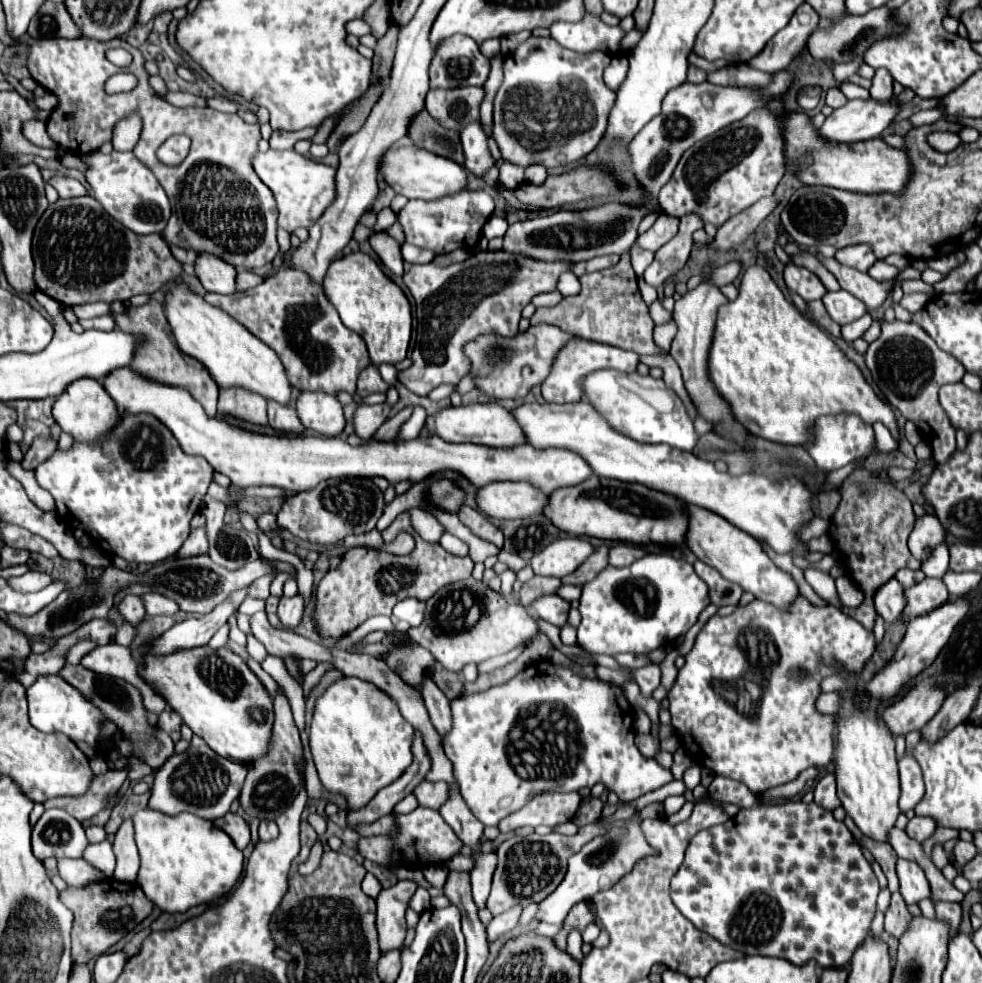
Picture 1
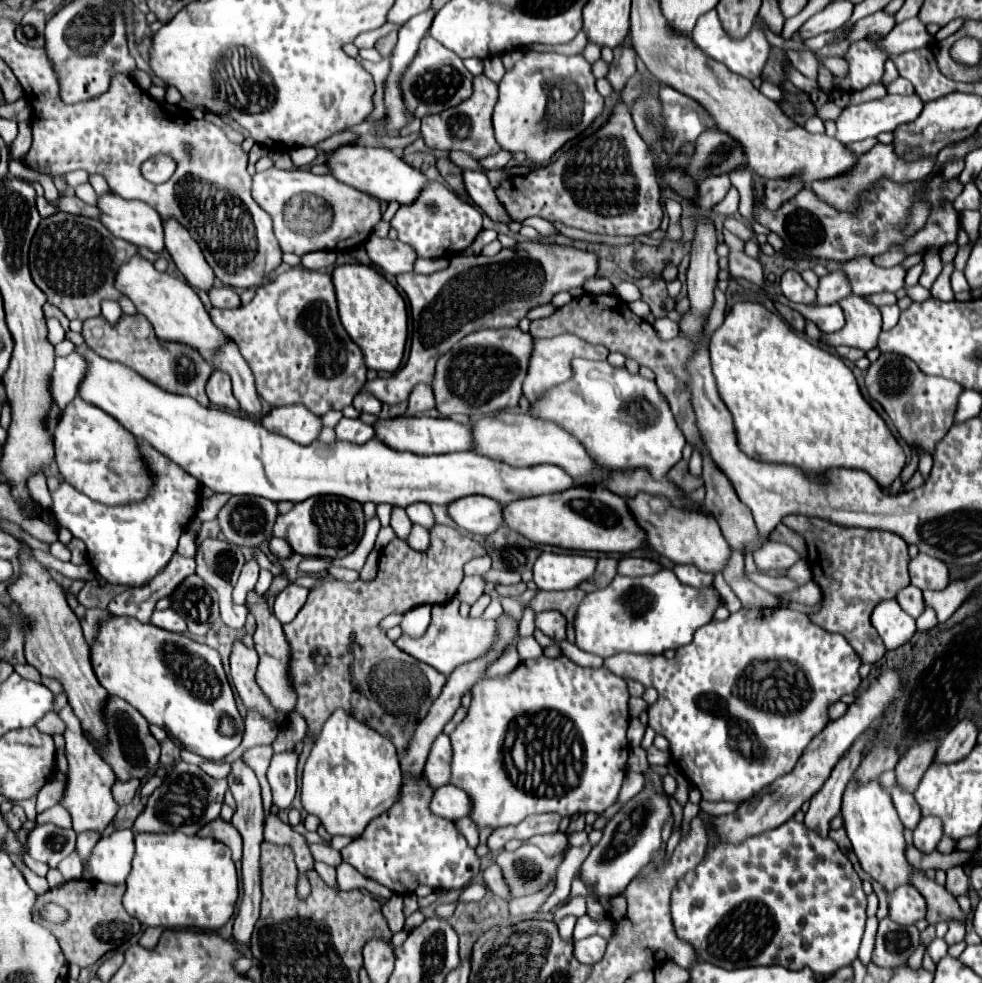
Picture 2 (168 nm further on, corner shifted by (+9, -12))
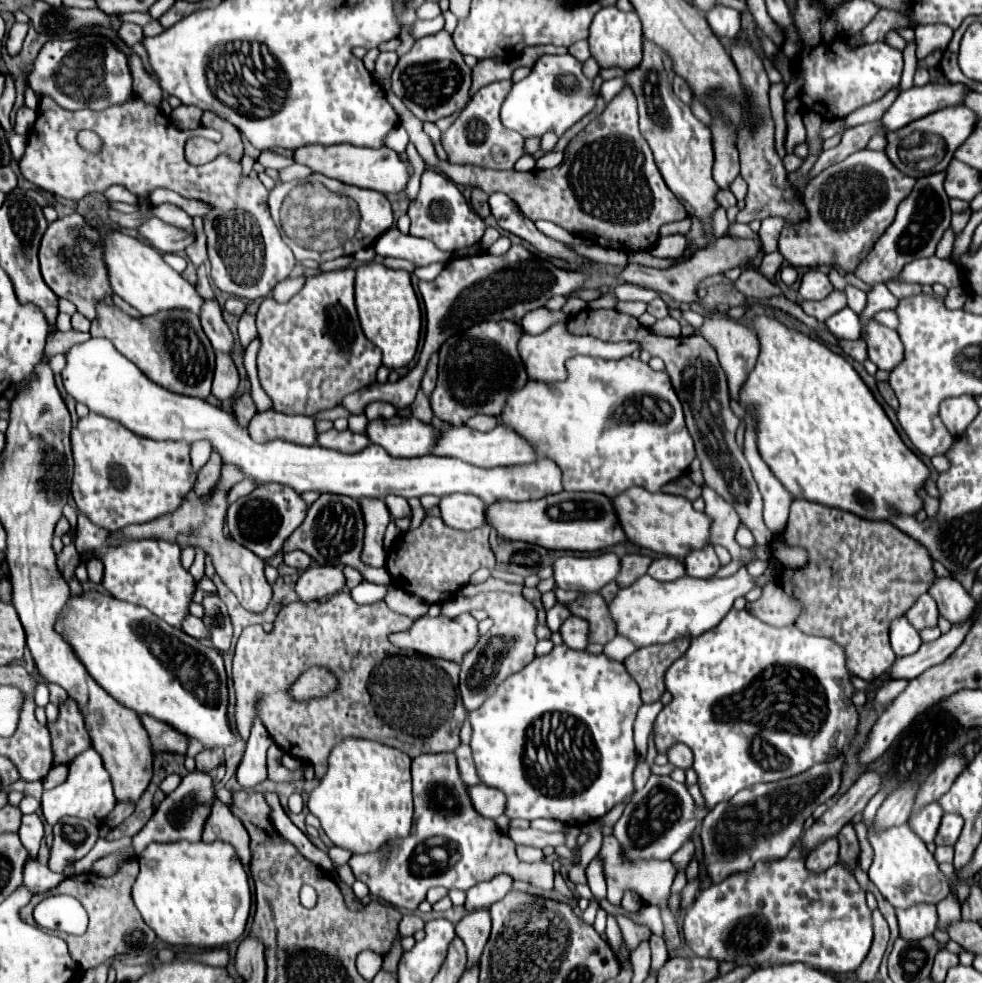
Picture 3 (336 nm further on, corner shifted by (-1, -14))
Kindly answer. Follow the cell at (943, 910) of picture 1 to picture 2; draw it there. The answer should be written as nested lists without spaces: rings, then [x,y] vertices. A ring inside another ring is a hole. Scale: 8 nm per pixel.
[[[936,938],[936,940],[928,946],[928,954],[932,956],[932,960],[934,960],[936,964],[946,956],[946,950],[948,950],[948,944],[946,944],[944,940],[940,940],[940,938]]]

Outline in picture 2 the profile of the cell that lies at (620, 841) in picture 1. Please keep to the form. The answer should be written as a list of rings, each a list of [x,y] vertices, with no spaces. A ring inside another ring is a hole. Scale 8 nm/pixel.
[[[646,778],[644,788],[606,822],[600,844],[590,850],[582,864],[582,882],[592,884],[598,896],[622,894],[630,880],[652,860],[652,854],[662,846],[662,828],[670,816],[670,796],[656,792],[652,782]]]

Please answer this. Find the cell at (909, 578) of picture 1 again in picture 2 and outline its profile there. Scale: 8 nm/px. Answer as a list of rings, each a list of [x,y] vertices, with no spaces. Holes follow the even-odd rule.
[[[906,586],[904,590],[900,590],[898,596],[896,596],[896,600],[902,606],[902,610],[908,612],[912,618],[918,618],[924,612],[922,590],[918,590],[916,586]]]

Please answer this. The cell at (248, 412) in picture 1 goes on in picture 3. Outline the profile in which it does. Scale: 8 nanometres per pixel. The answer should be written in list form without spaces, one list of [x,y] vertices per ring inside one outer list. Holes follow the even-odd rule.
[[[216,356],[216,370],[214,370],[214,382],[212,382],[212,394],[218,400],[232,400],[238,394],[238,370],[234,360],[230,356]]]

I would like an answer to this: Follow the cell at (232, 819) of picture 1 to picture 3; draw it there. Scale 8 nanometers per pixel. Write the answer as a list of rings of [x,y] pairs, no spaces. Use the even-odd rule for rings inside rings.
[[[220,800],[214,802],[212,814],[206,820],[206,826],[202,832],[202,840],[204,842],[214,842],[214,840],[228,842],[234,846],[240,862],[244,866],[250,864],[250,836],[248,836],[244,824]]]

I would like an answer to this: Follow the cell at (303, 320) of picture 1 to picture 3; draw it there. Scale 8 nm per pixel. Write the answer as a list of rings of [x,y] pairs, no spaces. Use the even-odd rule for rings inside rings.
[[[354,268],[330,270],[318,276],[308,276],[302,290],[288,302],[280,304],[272,296],[264,298],[256,314],[260,352],[258,352],[258,376],[264,392],[272,398],[272,408],[278,412],[294,412],[316,416],[318,412],[336,408],[342,398],[376,382],[376,370],[382,364],[382,356],[374,344],[362,334],[358,314],[354,308]]]

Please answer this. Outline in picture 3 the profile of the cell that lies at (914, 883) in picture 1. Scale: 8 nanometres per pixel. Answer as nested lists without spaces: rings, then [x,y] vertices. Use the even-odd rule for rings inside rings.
[[[914,904],[906,910],[898,910],[900,934],[908,940],[920,940],[936,930],[938,914],[934,904]]]

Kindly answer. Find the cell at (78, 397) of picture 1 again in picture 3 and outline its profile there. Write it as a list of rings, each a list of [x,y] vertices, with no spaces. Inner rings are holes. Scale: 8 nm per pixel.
[[[90,412],[80,418],[70,432],[72,438],[72,456],[74,456],[74,478],[72,478],[72,496],[76,506],[90,516],[102,528],[118,530],[128,524],[142,524],[154,520],[166,512],[178,508],[178,500],[192,490],[194,480],[190,480],[190,448],[186,444],[174,442],[156,442],[144,436],[130,432],[126,426],[110,420],[102,414]]]

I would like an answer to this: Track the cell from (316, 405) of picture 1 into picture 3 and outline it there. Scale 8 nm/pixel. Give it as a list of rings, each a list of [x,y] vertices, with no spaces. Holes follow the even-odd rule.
[[[276,410],[256,412],[248,424],[250,436],[254,440],[290,440],[294,444],[314,444],[316,442],[316,420],[304,414],[284,414]]]

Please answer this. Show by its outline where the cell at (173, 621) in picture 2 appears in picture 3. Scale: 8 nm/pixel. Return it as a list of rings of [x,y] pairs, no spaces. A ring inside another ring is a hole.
[[[188,614],[184,620],[182,620],[182,630],[186,632],[186,634],[190,634],[192,638],[208,638],[206,636],[206,626],[202,624],[202,620],[200,618],[196,618],[196,616],[192,616],[192,614]]]

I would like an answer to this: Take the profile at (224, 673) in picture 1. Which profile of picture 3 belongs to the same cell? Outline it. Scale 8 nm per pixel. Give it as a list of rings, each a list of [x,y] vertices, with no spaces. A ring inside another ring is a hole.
[[[96,590],[70,598],[58,620],[58,630],[62,630],[62,636],[70,640],[74,652],[92,674],[92,678],[120,704],[132,708],[138,714],[148,714],[158,718],[160,722],[170,724],[184,736],[198,740],[206,750],[236,744],[238,736],[232,732],[228,722],[228,686],[224,658],[208,642],[188,636],[186,632],[166,624],[142,606],[116,600]]]

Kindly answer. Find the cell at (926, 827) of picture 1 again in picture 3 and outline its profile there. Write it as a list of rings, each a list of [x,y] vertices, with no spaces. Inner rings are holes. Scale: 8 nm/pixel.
[[[944,814],[942,816],[942,822],[940,822],[940,828],[938,828],[938,834],[936,834],[936,846],[954,846],[960,832],[962,832],[962,816],[958,814]]]

